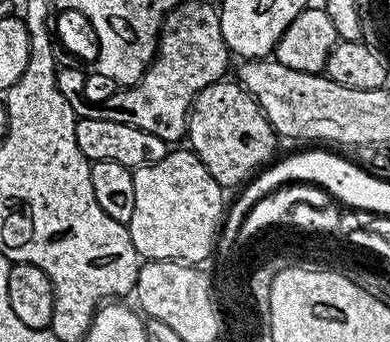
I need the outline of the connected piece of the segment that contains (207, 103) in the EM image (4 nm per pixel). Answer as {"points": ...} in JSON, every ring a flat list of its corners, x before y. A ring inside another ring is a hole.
{"points":[[222,79,203,87,189,112,188,148,226,190,244,186,274,160,279,138,259,103,233,79]]}

